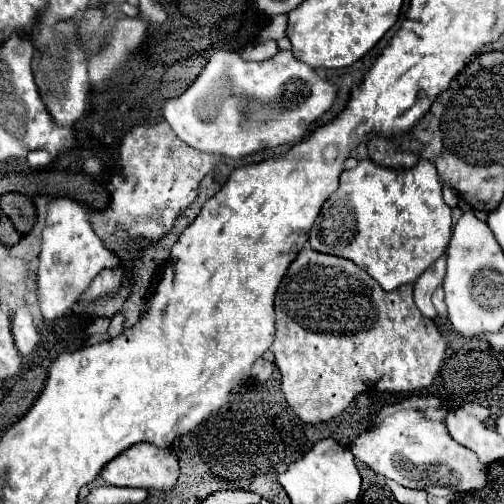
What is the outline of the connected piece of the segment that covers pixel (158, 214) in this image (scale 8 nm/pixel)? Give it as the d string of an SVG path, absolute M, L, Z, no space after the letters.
M159 121L133 127L125 135L119 163L121 175L111 179L115 185L111 203L105 211L93 211L91 223L103 245L131 269L133 251L121 243L125 235L143 237L147 241L157 241L167 235L175 217L179 217L179 213L197 197L197 187L201 179L215 167L217 155L201 153L185 145L179 137L175 137L167 121Z

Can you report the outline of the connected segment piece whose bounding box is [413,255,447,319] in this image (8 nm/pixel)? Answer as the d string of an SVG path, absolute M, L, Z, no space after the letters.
M441 255L417 281L415 281L415 291L413 291L413 297L415 297L415 305L419 307L419 311L429 317L429 319L435 319L437 317L437 311L431 303L431 295L437 287L441 287L443 283L443 277L445 277L445 261L447 257Z

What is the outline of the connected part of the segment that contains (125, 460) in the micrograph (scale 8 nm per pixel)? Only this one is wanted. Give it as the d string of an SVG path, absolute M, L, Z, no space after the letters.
M137 443L125 453L117 455L117 459L109 461L109 465L103 467L101 477L115 487L139 487L139 489L159 489L159 491L169 491L175 487L177 477L179 477L179 465L175 453L169 449L161 449L157 445L149 443Z

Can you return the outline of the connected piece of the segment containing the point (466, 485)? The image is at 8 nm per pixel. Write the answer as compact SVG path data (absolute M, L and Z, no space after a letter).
M405 409L385 419L385 423L371 429L371 433L361 433L353 441L351 453L369 465L375 473L397 481L409 489L425 489L431 495L449 495L455 491L475 491L483 489L487 483L487 467L477 459L477 455L455 443L443 421L431 421L421 415L421 411Z

